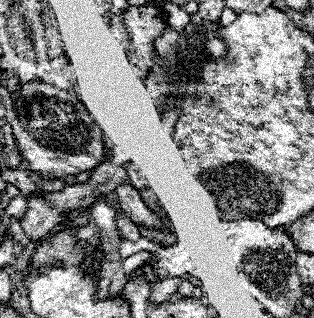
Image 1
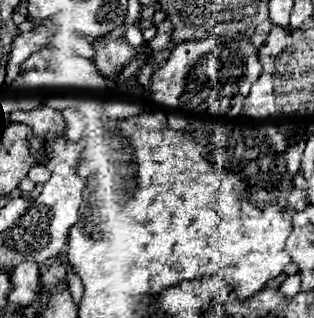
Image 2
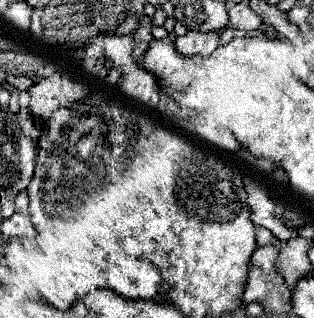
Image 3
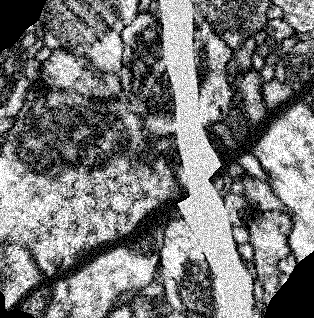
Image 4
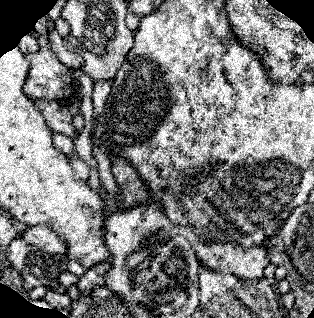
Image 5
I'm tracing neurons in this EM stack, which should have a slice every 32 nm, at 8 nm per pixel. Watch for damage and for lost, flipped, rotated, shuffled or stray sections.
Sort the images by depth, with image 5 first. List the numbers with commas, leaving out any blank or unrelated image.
5, 3, 4, 2, 1

